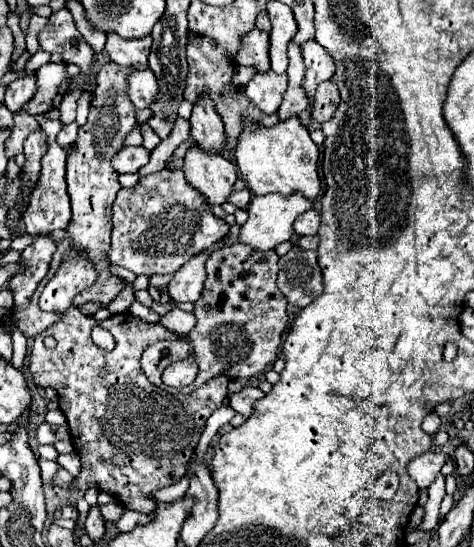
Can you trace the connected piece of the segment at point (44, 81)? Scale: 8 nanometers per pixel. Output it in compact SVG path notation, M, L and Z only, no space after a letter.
M48 62L44 64L36 76L38 76L38 92L36 96L24 104L24 110L38 116L52 108L54 98L60 94L60 86L68 80L68 62Z

